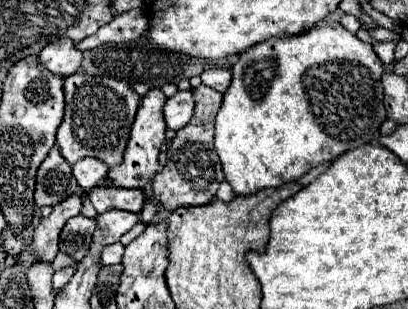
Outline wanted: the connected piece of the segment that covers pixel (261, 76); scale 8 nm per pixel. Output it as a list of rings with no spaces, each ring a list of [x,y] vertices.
[[[321,23],[301,35],[295,37],[287,37],[287,39],[267,39],[247,51],[243,51],[239,55],[239,61],[231,67],[233,71],[233,81],[231,87],[223,93],[223,103],[221,109],[217,113],[215,119],[215,149],[217,155],[221,159],[223,165],[223,173],[225,179],[229,181],[229,185],[233,187],[235,195],[249,195],[255,193],[263,187],[279,187],[287,181],[295,181],[301,175],[305,175],[309,169],[313,169],[315,165],[321,165],[323,161],[335,159],[341,153],[355,149],[363,143],[369,143],[377,137],[377,129],[381,127],[381,123],[385,121],[385,107],[383,107],[383,87],[381,87],[381,73],[383,73],[383,63],[381,59],[375,55],[373,47],[365,41],[361,41],[355,33],[347,31],[341,23]]]

